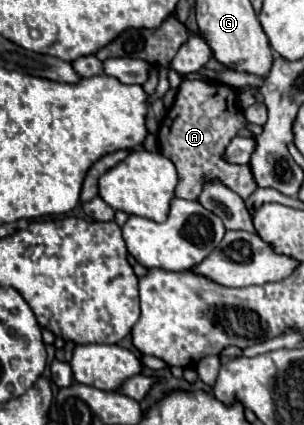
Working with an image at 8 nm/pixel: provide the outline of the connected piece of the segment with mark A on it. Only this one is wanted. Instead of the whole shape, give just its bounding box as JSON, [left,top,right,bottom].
[158,79,258,201]

